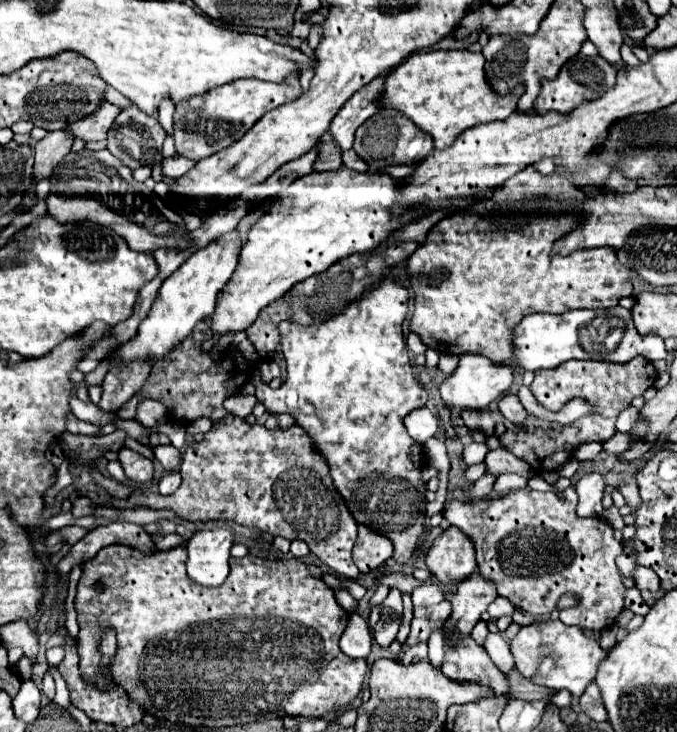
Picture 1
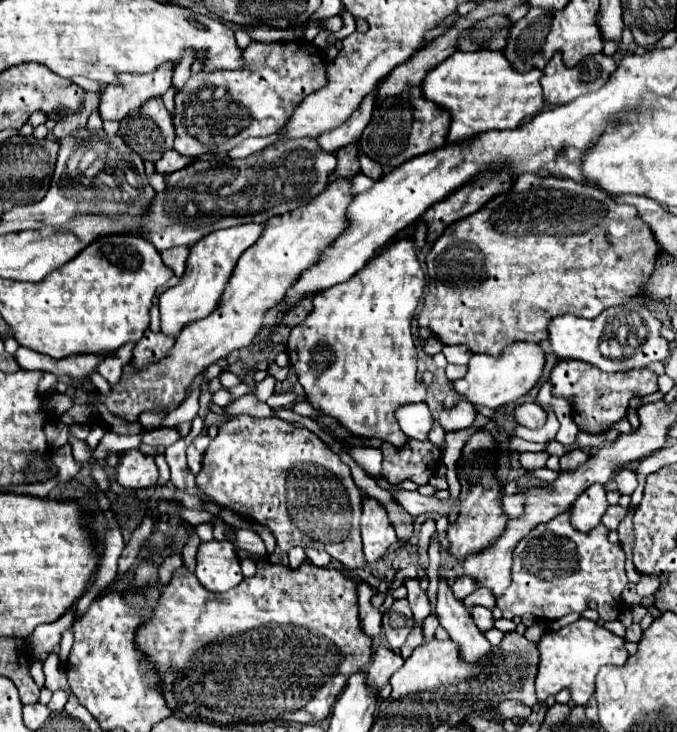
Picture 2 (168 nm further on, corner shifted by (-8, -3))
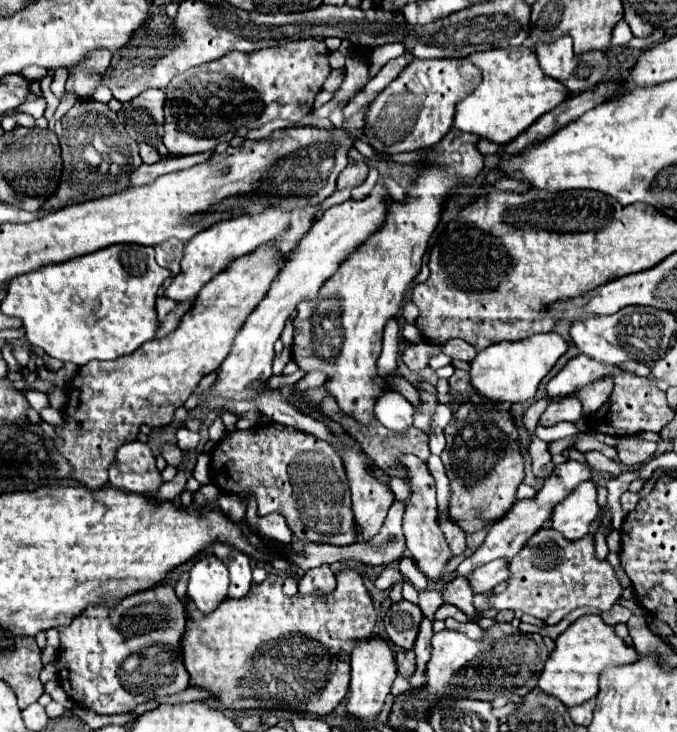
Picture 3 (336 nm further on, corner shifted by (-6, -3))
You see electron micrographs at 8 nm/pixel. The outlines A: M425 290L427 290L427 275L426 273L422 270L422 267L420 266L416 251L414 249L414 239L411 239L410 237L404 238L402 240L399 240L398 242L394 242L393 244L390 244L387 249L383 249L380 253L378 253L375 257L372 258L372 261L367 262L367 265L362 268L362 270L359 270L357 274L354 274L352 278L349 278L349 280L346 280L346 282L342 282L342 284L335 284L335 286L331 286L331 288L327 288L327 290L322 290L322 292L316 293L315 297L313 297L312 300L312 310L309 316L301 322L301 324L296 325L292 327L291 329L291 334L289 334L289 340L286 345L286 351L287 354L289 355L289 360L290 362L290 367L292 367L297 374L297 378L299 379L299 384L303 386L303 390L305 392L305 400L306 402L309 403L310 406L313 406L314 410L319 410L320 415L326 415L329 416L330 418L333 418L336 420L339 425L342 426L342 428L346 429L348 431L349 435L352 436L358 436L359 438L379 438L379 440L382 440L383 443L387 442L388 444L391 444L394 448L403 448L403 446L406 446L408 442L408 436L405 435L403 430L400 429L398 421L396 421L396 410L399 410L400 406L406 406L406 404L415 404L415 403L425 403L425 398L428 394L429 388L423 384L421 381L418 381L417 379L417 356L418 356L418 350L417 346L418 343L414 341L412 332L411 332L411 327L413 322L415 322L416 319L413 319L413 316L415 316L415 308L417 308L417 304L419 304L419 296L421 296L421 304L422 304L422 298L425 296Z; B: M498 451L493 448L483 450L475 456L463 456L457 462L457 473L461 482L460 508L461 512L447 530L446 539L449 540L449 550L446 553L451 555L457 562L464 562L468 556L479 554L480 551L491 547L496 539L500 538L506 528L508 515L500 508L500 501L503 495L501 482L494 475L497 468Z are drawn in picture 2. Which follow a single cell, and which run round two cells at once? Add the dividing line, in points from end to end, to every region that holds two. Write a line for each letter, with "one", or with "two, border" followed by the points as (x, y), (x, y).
A: one
B: one

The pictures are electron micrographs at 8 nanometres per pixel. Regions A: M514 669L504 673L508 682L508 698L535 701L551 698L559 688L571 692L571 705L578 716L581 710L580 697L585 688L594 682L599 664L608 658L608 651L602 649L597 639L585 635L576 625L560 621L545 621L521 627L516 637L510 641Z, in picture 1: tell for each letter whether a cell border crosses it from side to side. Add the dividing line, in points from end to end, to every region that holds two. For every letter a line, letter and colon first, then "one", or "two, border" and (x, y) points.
A: two, border (514, 668), (534, 684), (556, 690)

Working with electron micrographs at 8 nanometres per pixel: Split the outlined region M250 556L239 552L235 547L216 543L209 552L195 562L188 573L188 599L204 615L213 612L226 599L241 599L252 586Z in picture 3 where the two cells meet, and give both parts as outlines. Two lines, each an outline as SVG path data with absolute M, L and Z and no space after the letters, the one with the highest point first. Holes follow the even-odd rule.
M216 543L210 549L210 554L216 555L229 569L228 599L241 599L249 593L252 586L250 556L239 552L235 547Z
M207 552L188 573L188 599L204 615L213 612L228 599L229 569L216 555Z

